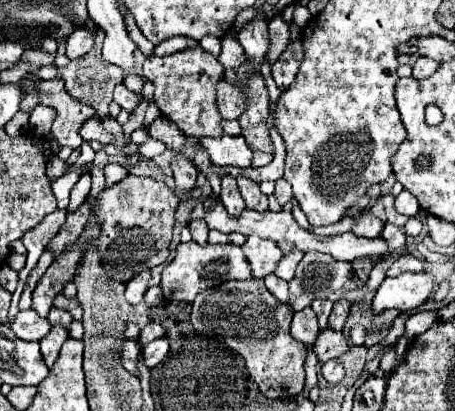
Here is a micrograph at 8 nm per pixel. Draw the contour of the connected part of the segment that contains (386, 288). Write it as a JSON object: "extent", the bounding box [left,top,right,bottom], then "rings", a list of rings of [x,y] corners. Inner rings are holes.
{"extent":[372,273,434,313],"rings":[[[430,273],[418,275],[400,275],[396,279],[386,277],[378,287],[372,299],[372,311],[382,313],[386,309],[408,311],[412,307],[420,307],[426,299],[430,299],[434,279]]]}

